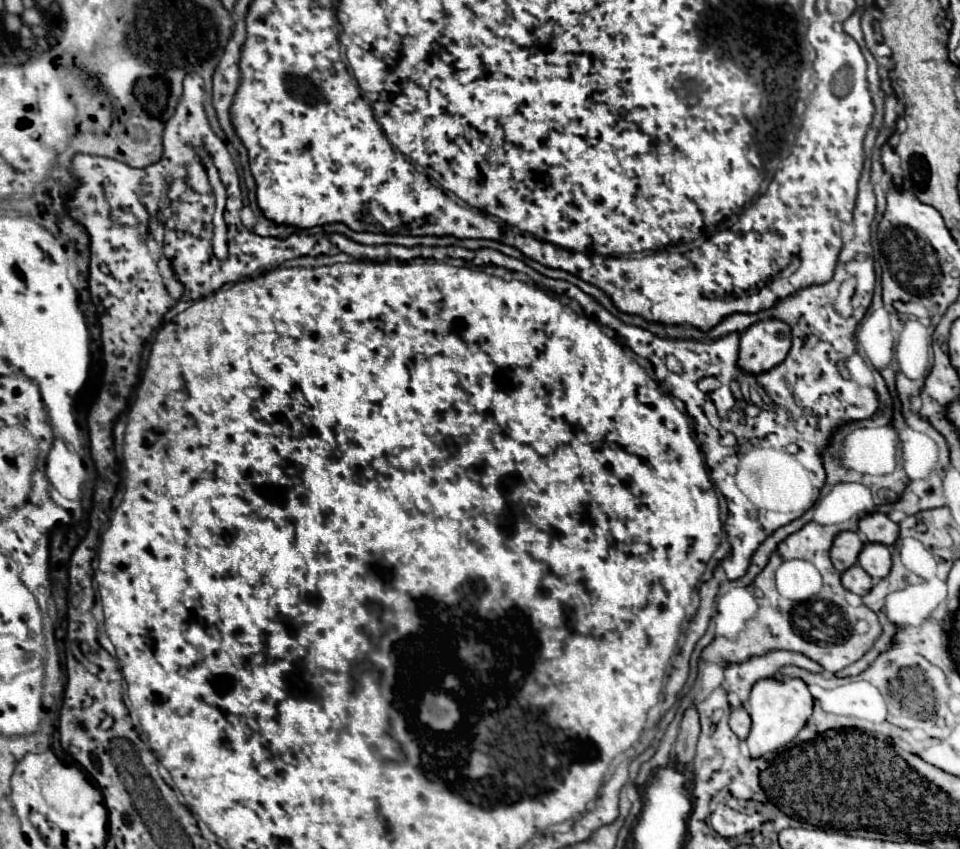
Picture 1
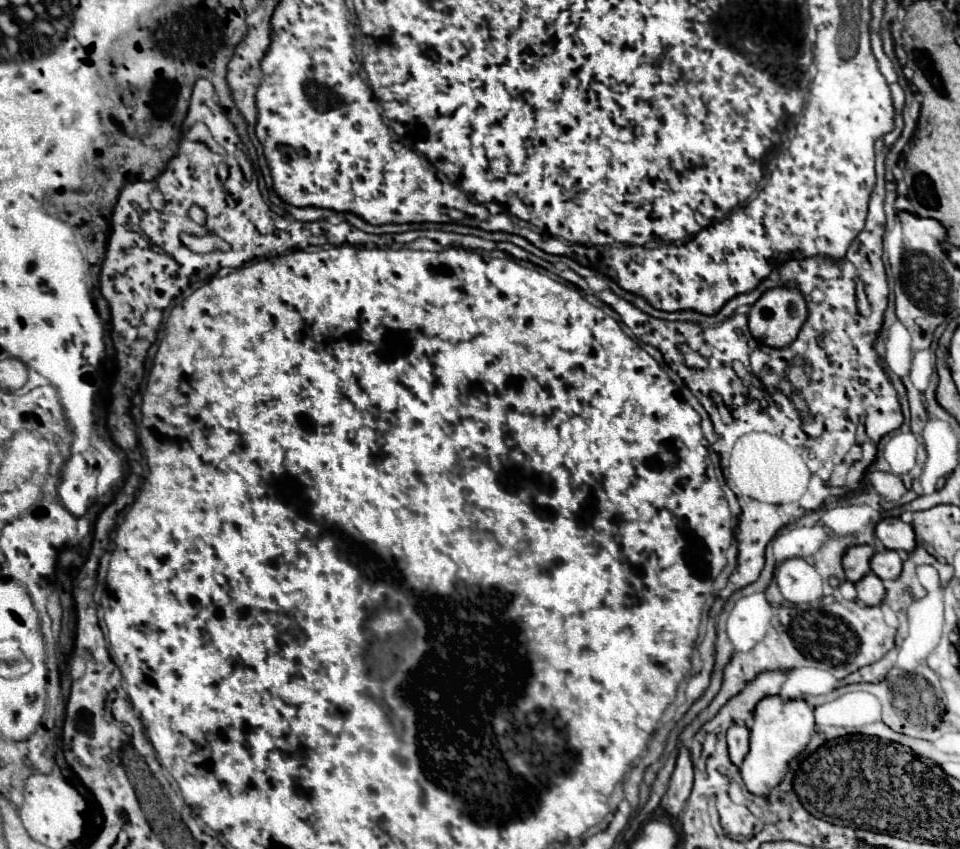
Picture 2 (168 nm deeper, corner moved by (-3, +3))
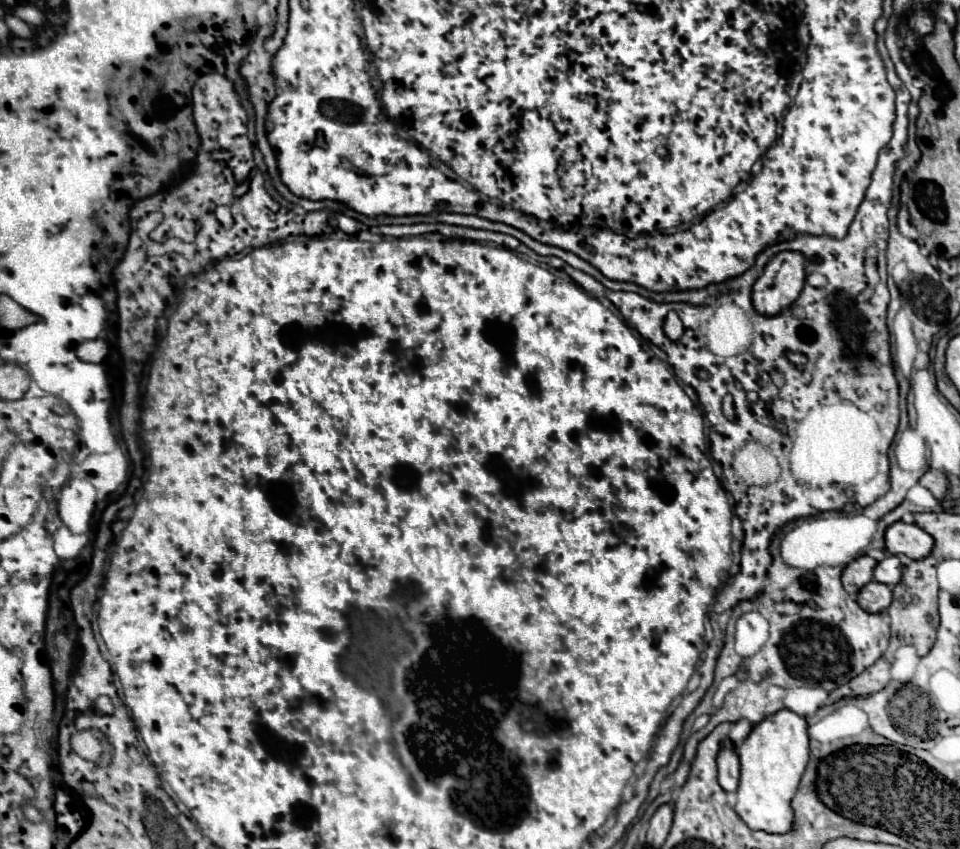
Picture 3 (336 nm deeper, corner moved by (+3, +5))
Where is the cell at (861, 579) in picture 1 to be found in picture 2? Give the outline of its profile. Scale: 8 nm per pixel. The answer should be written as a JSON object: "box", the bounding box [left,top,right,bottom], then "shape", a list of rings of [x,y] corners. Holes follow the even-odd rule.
{"box":[856,574,886,606],"shape":[[[876,574],[864,576],[864,580],[860,580],[860,584],[856,584],[856,590],[858,590],[858,600],[866,606],[878,606],[886,594],[884,582]]]}

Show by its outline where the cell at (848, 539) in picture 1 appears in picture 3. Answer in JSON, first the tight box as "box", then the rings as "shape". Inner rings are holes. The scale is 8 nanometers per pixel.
{"box":[842,556,876,594],"shape":[[[860,556],[852,560],[842,570],[842,584],[848,594],[856,594],[864,584],[872,580],[872,570],[876,566],[876,560],[870,556]]]}

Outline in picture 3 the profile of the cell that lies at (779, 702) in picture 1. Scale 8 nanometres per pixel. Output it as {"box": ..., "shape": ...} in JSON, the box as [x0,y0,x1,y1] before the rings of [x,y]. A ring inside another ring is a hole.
{"box":[736,710,808,832],"shape":[[[778,710],[758,722],[738,746],[740,784],[736,790],[736,812],[752,830],[788,832],[792,826],[790,800],[808,764],[808,724],[792,710]]]}

